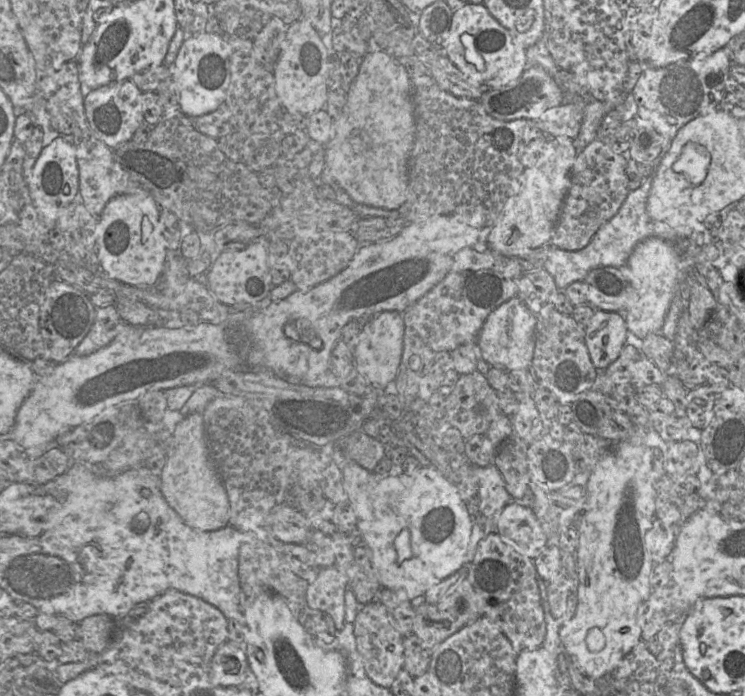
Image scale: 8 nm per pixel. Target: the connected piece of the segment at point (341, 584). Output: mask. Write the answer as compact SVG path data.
M334 565L321 567L315 580L308 583L306 604L312 610L328 613L338 631L345 625L346 576Z

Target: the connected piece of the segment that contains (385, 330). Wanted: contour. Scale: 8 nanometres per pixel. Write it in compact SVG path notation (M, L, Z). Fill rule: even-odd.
M397 311L376 314L361 328L358 343L352 352L356 370L371 384L385 389L396 379L403 353L404 332L403 313Z

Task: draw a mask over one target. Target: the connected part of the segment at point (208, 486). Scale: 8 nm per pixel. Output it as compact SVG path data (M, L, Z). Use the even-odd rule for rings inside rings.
M192 413L176 424L159 478L165 500L187 525L202 531L217 530L229 525L229 500L210 456L203 414Z

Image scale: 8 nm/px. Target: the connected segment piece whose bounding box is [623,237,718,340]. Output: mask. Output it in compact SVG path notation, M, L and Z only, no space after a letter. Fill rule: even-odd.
M660 237L646 238L635 246L626 263L629 271L630 286L623 316L629 332L641 340L651 333L660 333L670 304L676 295L678 285L685 279L685 273L691 269L694 263L712 262L718 256L718 251L714 244L701 246L701 249L694 260L688 260L686 256L677 251L674 243Z

